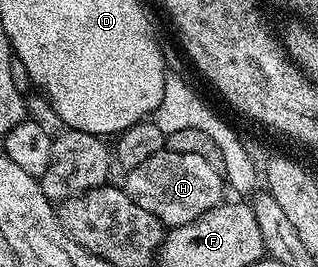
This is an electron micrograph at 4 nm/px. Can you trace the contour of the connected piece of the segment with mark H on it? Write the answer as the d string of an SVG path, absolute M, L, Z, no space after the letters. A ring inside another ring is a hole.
M164 149L149 157L149 161L141 161L141 165L130 168L126 175L127 180L121 183L123 190L130 199L137 201L137 205L141 205L141 209L160 219L167 229L197 221L197 217L212 211L225 199L225 179L220 168L209 165L209 161L205 161L205 157L197 157L197 153Z

